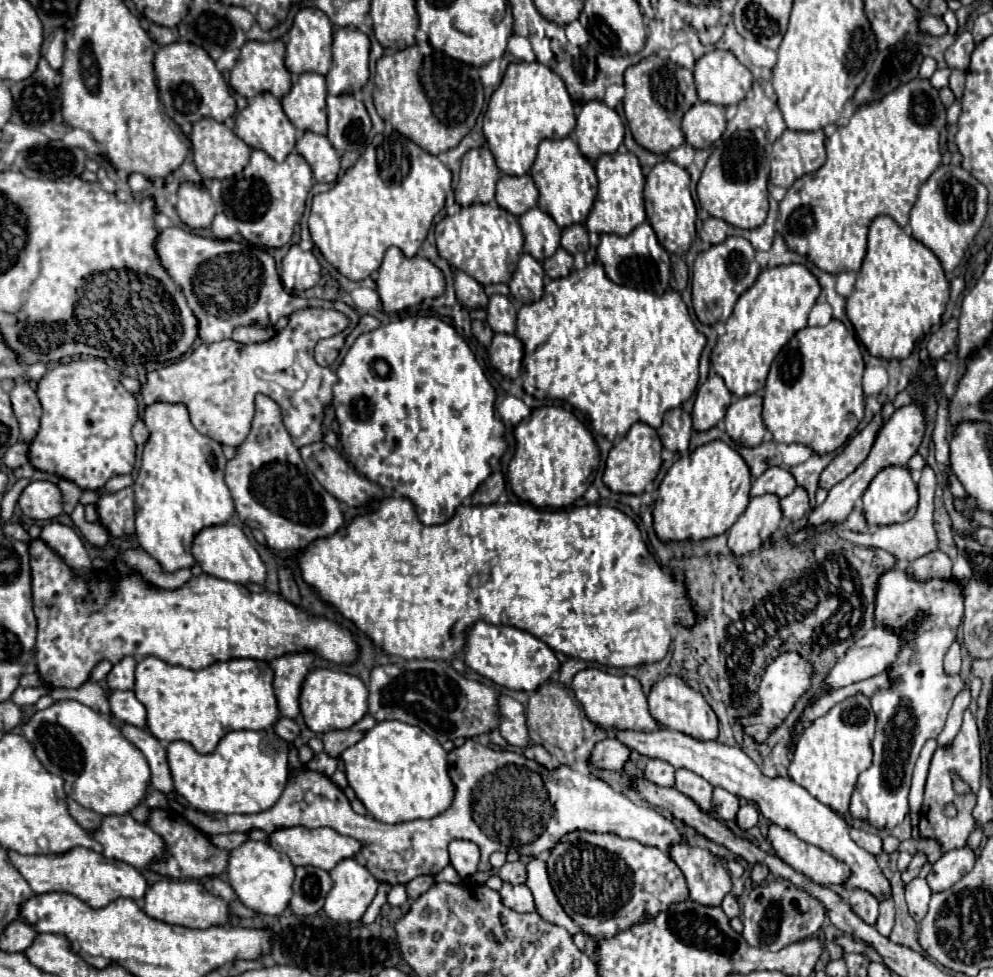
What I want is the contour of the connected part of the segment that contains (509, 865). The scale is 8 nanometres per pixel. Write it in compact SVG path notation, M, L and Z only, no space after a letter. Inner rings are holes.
M505 862L499 870L503 882L511 884L525 884L527 882L527 864L525 862Z

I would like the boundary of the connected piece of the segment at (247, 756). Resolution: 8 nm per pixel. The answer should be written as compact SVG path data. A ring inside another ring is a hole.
M239 730L239 732L229 732L217 746L213 754L199 754L195 748L183 740L171 742L167 746L167 758L169 758L169 768L175 784L175 792L181 794L187 804L195 810L207 812L207 814L259 814L265 812L267 808L273 808L279 800L279 796L285 790L287 778L289 778L289 744L275 736L273 730Z

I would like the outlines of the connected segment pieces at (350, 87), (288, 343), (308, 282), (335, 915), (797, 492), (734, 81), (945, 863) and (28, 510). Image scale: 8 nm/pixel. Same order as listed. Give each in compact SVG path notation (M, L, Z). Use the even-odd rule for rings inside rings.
M335 28L333 66L327 80L329 94L353 94L369 80L369 38L357 28Z
M311 306L297 310L291 314L289 324L267 342L245 346L235 340L221 340L215 344L201 344L181 362L147 374L141 398L145 404L185 404L193 426L203 436L237 448L247 438L247 432L251 432L255 396L265 394L279 404L283 424L297 448L321 442L321 424L325 408L333 402L331 388L337 382L337 366L321 368L315 362L313 348L319 340L331 338L347 326L349 318L339 310Z
M293 244L281 262L281 282L287 290L307 290L317 286L321 278L321 266L311 252Z
M343 860L331 870L333 888L325 898L325 914L337 922L359 922L373 902L379 880L357 860Z
M795 488L789 496L781 498L781 510L783 516L787 516L789 520L799 520L807 514L809 510L809 496L807 492L803 492L803 488Z
M711 50L695 62L695 86L699 100L729 106L745 98L751 88L751 72L729 50Z
M967 846L963 848L955 848L951 852L945 852L939 862L933 864L933 870L927 876L929 888L933 892L941 892L947 890L949 886L953 886L957 880L961 880L967 872L971 872L971 868L975 866L975 852Z
M31 482L19 496L19 506L23 516L31 520L53 520L57 518L63 508L61 508L61 492L53 482Z

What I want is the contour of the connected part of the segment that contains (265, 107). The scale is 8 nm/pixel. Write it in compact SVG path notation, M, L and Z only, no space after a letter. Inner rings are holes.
M263 92L263 94L251 98L247 108L237 114L237 118L235 118L235 134L245 144L249 144L251 148L259 148L259 150L267 152L277 162L283 162L287 158L287 154L295 148L295 140L297 140L297 128L285 116L285 112L281 108L281 100L275 98L271 92Z

